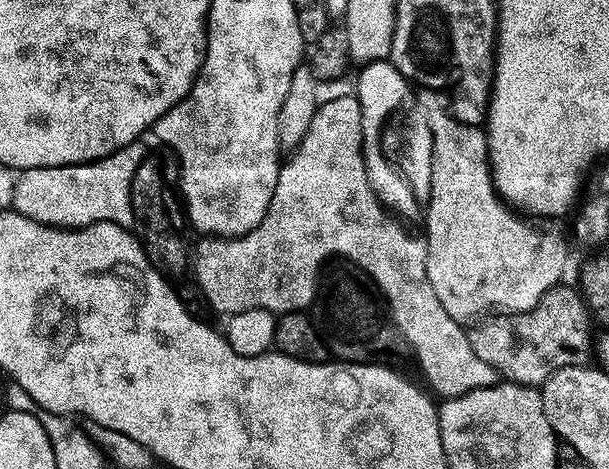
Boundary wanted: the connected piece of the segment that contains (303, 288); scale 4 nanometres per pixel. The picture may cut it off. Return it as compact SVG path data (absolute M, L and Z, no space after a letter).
M353 94L318 104L312 109L305 133L296 141L297 149L278 170L277 181L274 184L272 181L257 227L246 236L236 238L201 238L197 249L191 252L193 276L197 279L202 298L215 311L225 312L226 317L252 308L262 308L274 314L305 310L311 304L309 272L315 271L324 262L325 256L346 256L355 267L362 268L373 279L374 286L385 299L387 312L389 307L392 327L397 327L402 338L413 347L426 382L441 398L460 396L463 392L498 383L497 372L487 366L487 362L479 362L468 343L457 341L452 328L454 325L443 318L426 285L419 280L417 284L416 278L409 273L409 236L395 221L389 220L390 213L369 193L370 187L363 171L360 118L363 118L363 113Z

